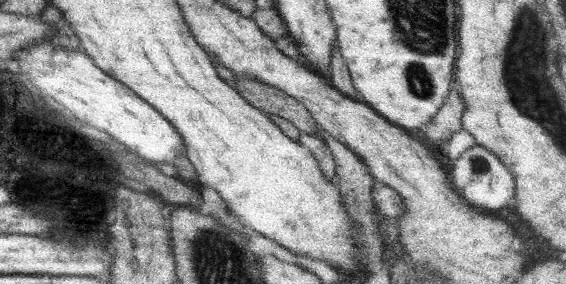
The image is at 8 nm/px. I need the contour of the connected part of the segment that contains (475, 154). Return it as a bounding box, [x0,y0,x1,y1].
[448,146,514,211]

